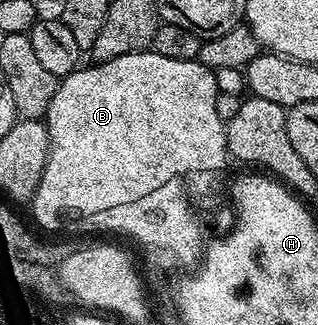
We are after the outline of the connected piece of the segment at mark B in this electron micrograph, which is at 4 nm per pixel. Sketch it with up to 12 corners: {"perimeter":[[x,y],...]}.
{"perimeter":[[152,50],[78,67],[31,201],[133,200],[227,164],[214,69]]}

